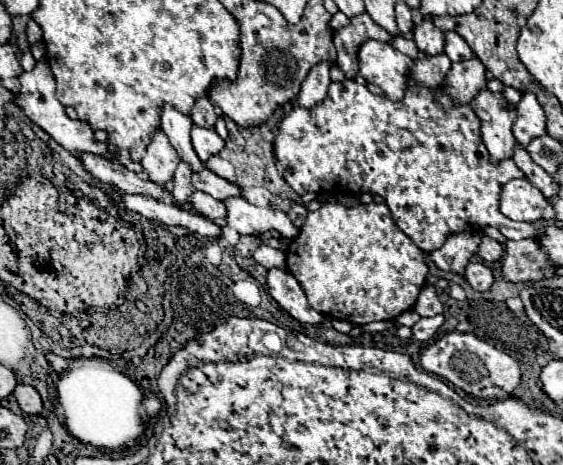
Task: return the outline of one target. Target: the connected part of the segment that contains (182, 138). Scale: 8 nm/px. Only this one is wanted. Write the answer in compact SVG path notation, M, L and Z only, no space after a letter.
M162 105L162 113L160 113L160 129L168 135L172 147L178 151L180 159L188 161L192 165L192 171L200 171L204 167L204 163L198 159L192 141L190 141L190 127L192 127L192 119L184 113L180 113L178 109L174 109L172 105Z

